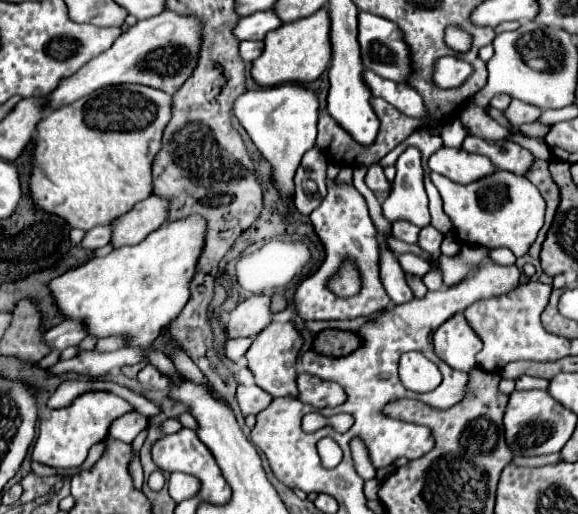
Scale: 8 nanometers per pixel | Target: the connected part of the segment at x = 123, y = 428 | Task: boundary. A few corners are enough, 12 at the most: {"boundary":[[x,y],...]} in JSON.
{"boundary":[[127,412],[117,418],[109,434],[133,442],[137,434],[151,426],[147,417]]}

